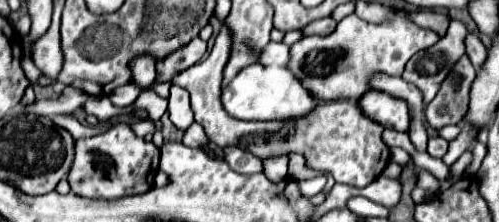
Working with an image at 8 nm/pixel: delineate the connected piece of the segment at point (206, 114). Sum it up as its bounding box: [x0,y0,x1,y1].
[173,23,389,187]

